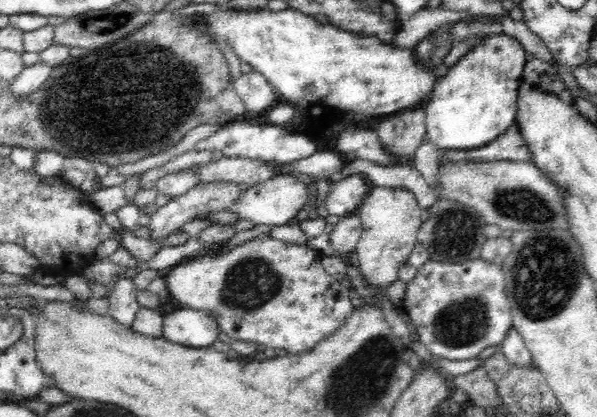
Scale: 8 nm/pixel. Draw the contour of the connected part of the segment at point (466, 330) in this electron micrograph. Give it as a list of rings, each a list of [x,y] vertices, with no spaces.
[[[482,258],[462,264],[428,259],[406,284],[400,309],[411,318],[422,344],[446,360],[472,360],[488,346],[501,344],[512,327],[512,305],[500,264]]]

